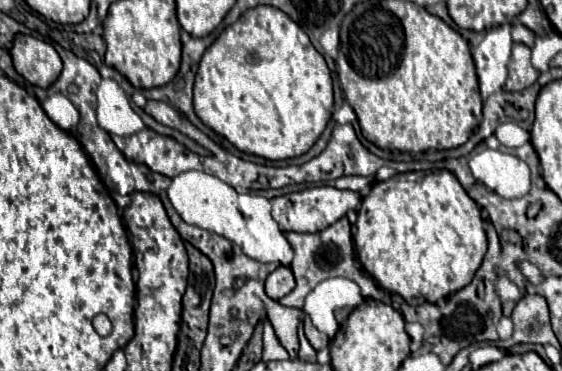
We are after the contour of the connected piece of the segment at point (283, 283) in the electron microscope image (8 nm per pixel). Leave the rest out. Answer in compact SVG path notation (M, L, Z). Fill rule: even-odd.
M279 266L273 274L269 274L269 278L265 282L265 292L273 300L281 300L293 288L295 288L295 278L293 278L291 268L287 268L287 266Z

